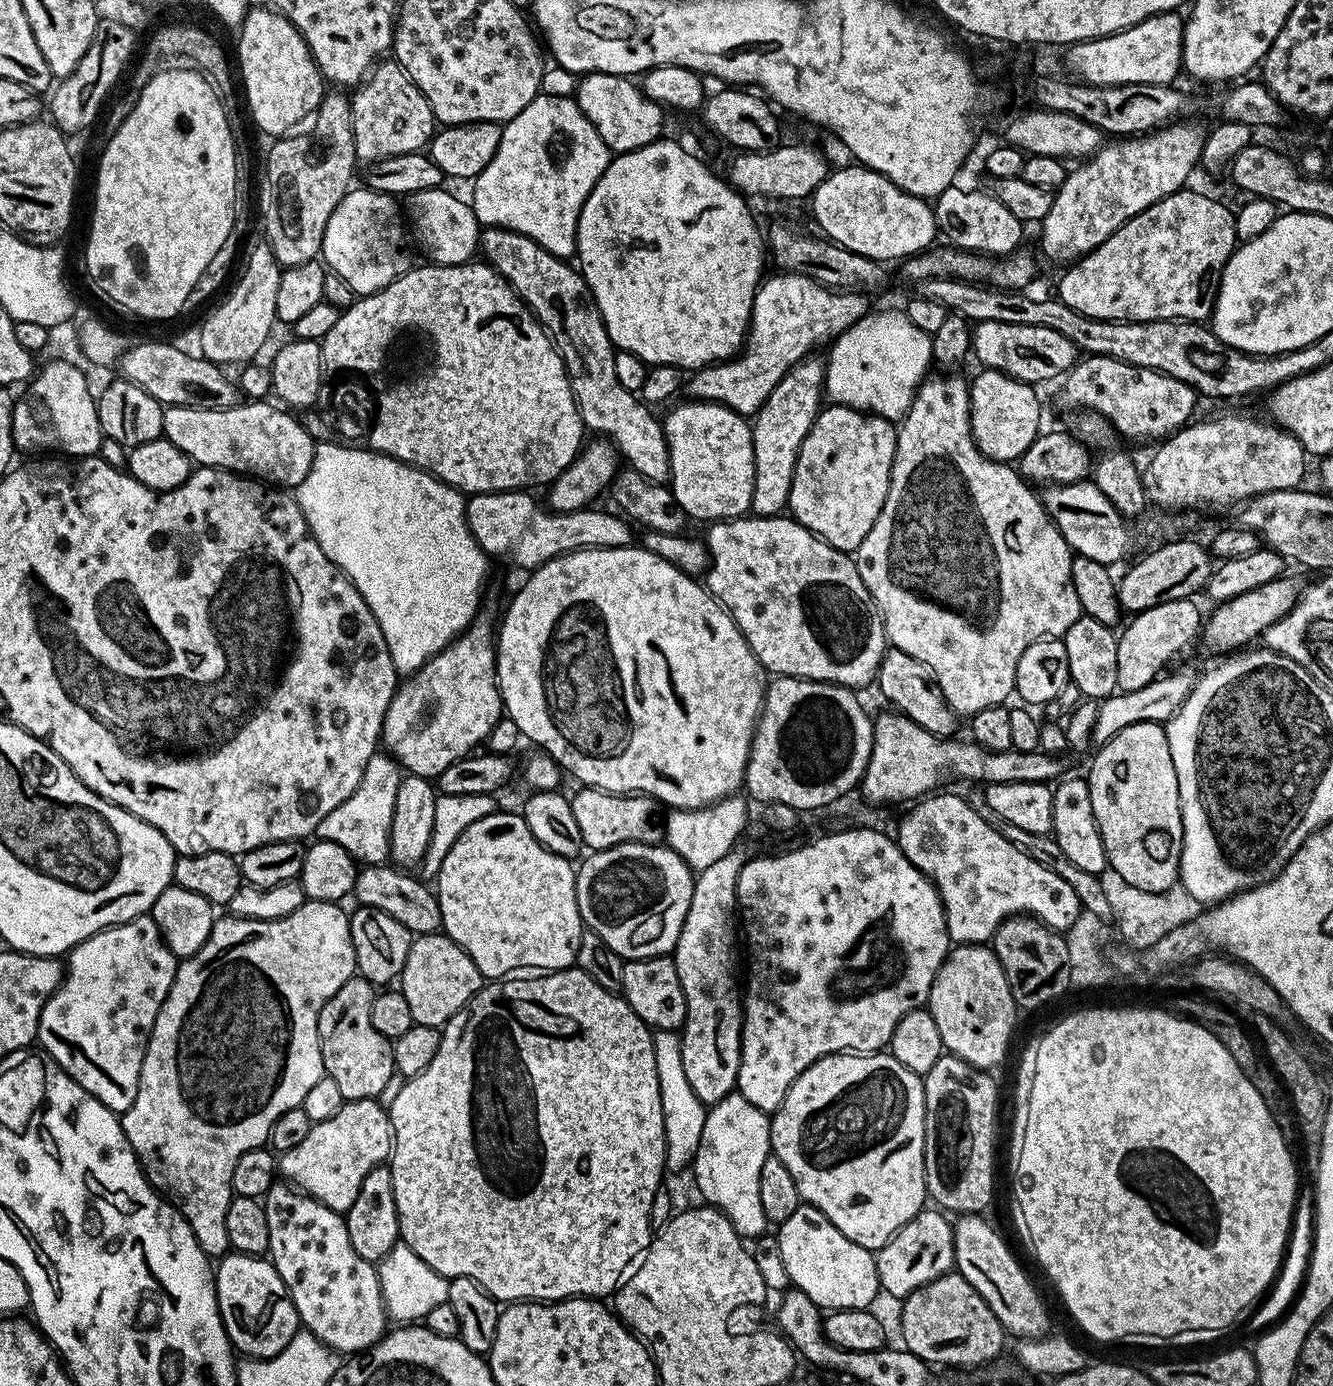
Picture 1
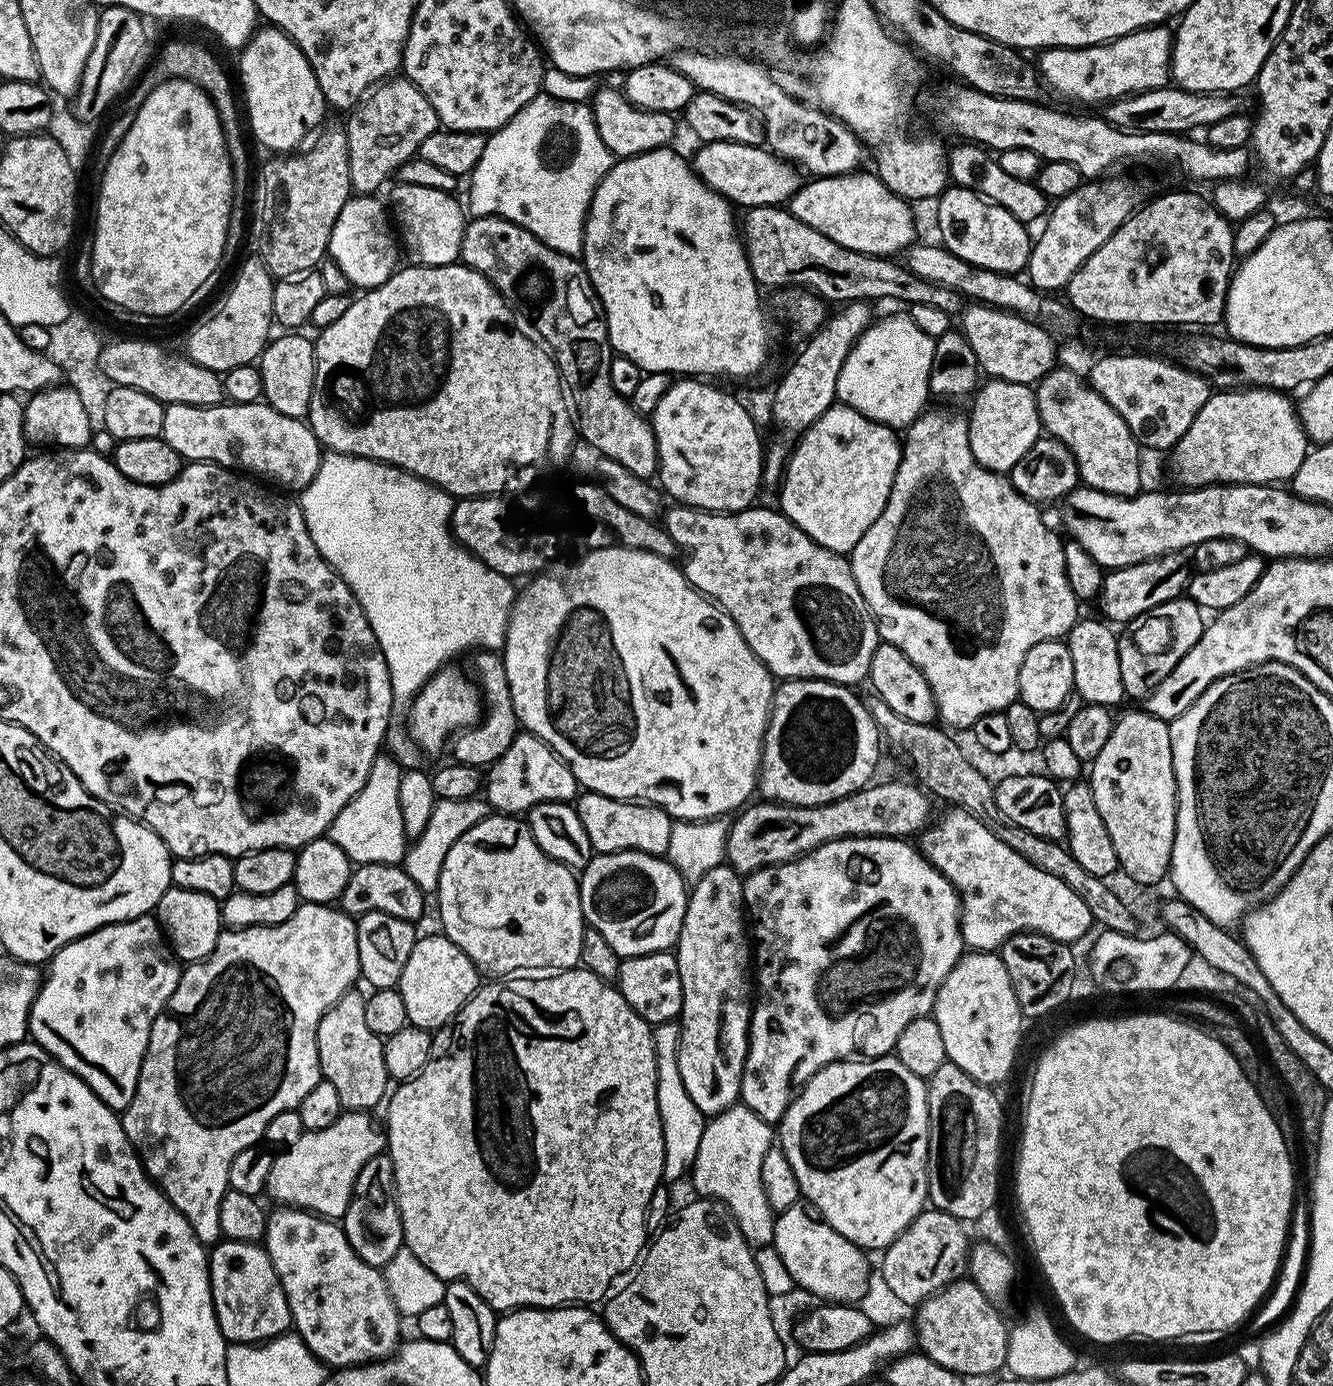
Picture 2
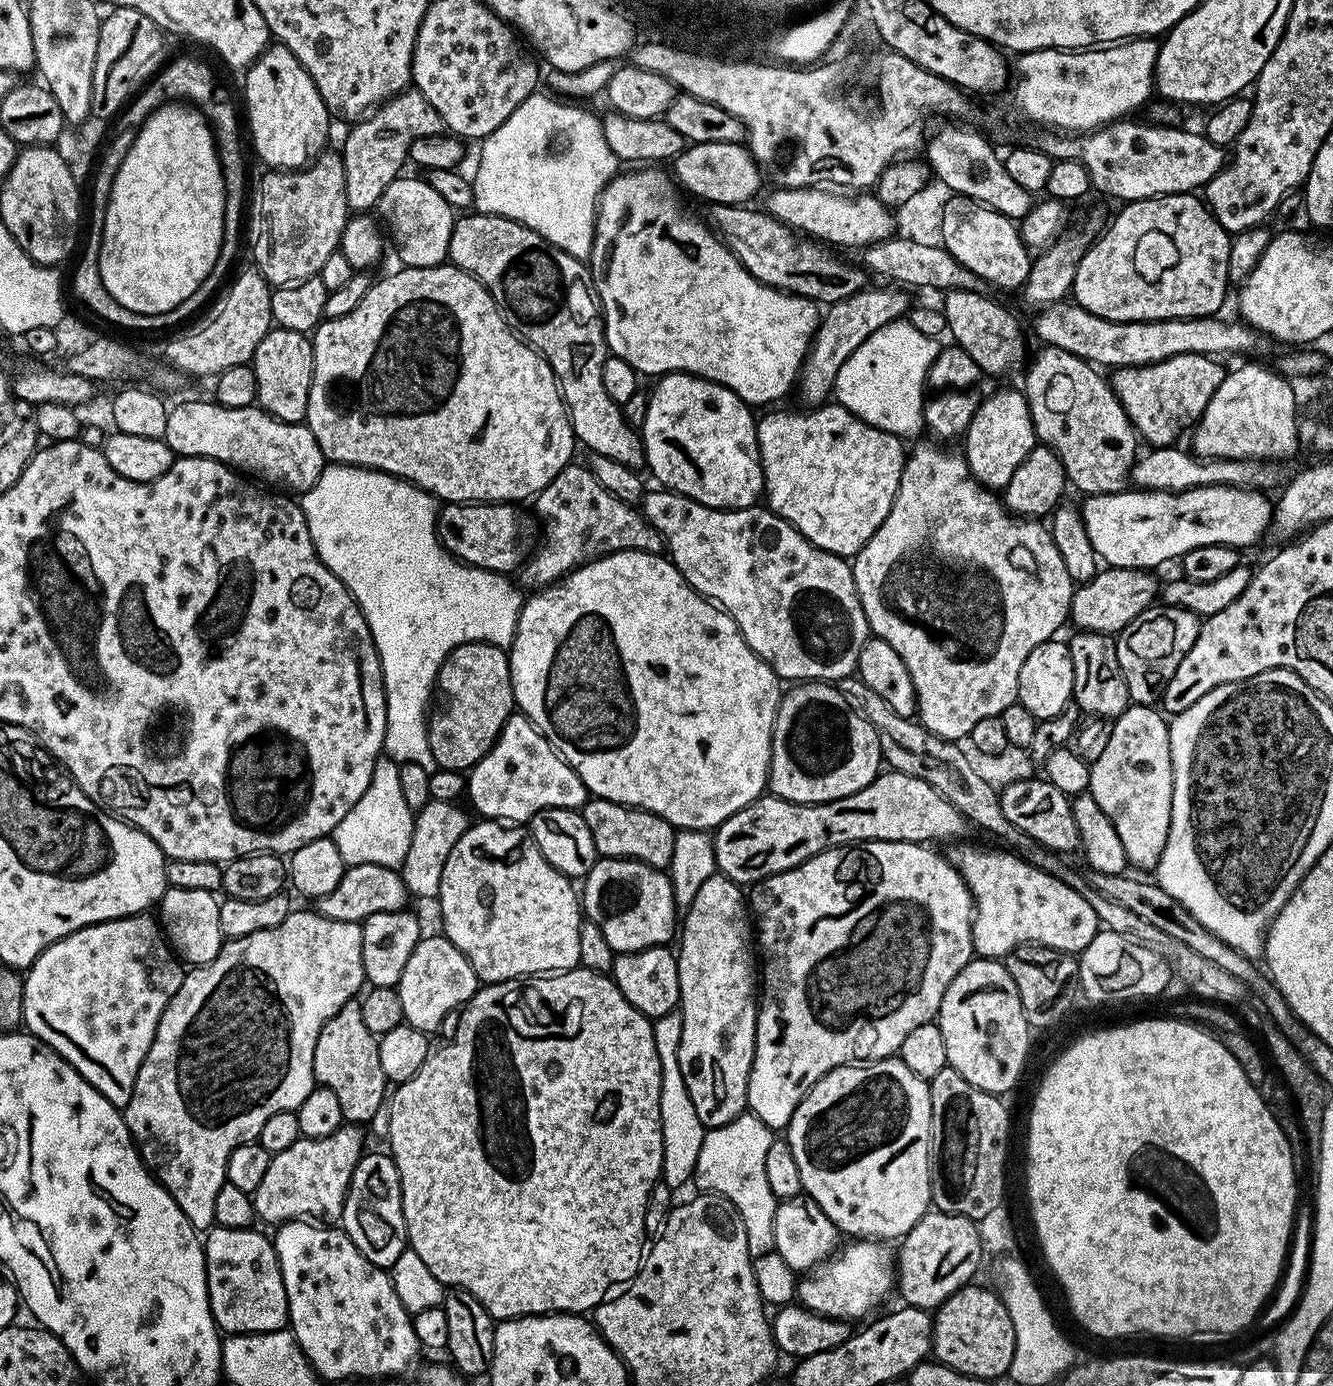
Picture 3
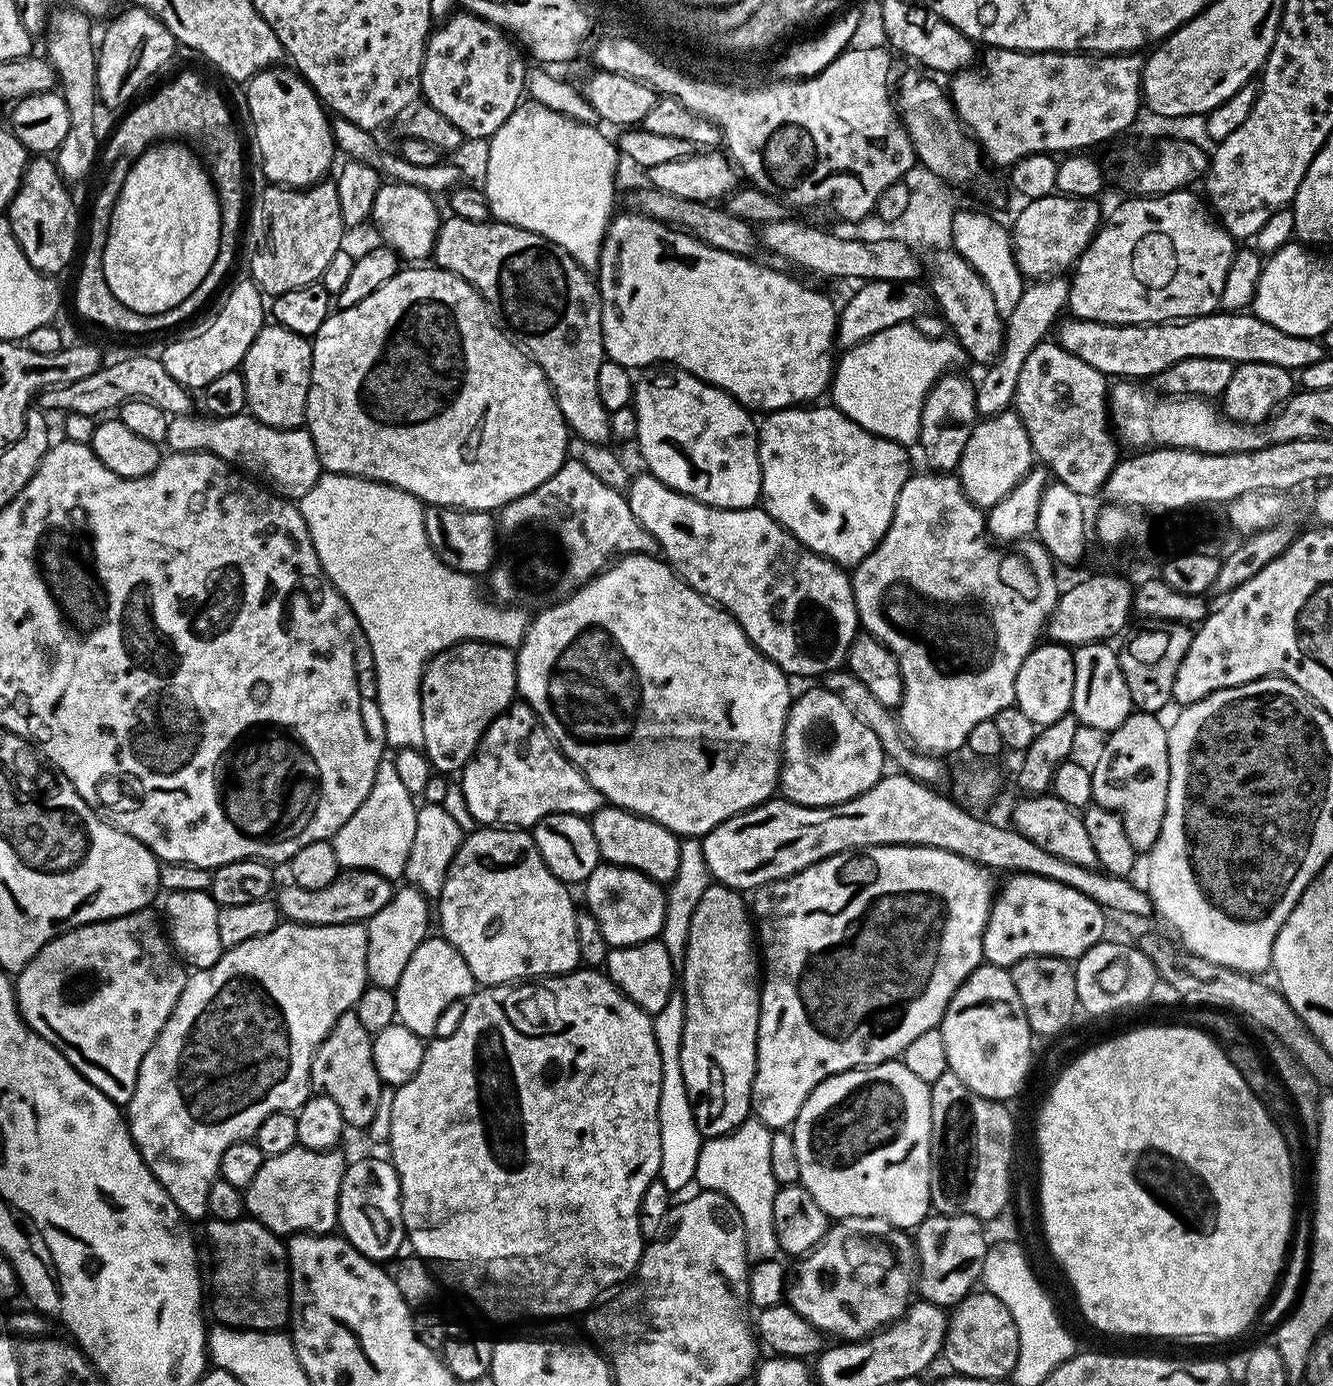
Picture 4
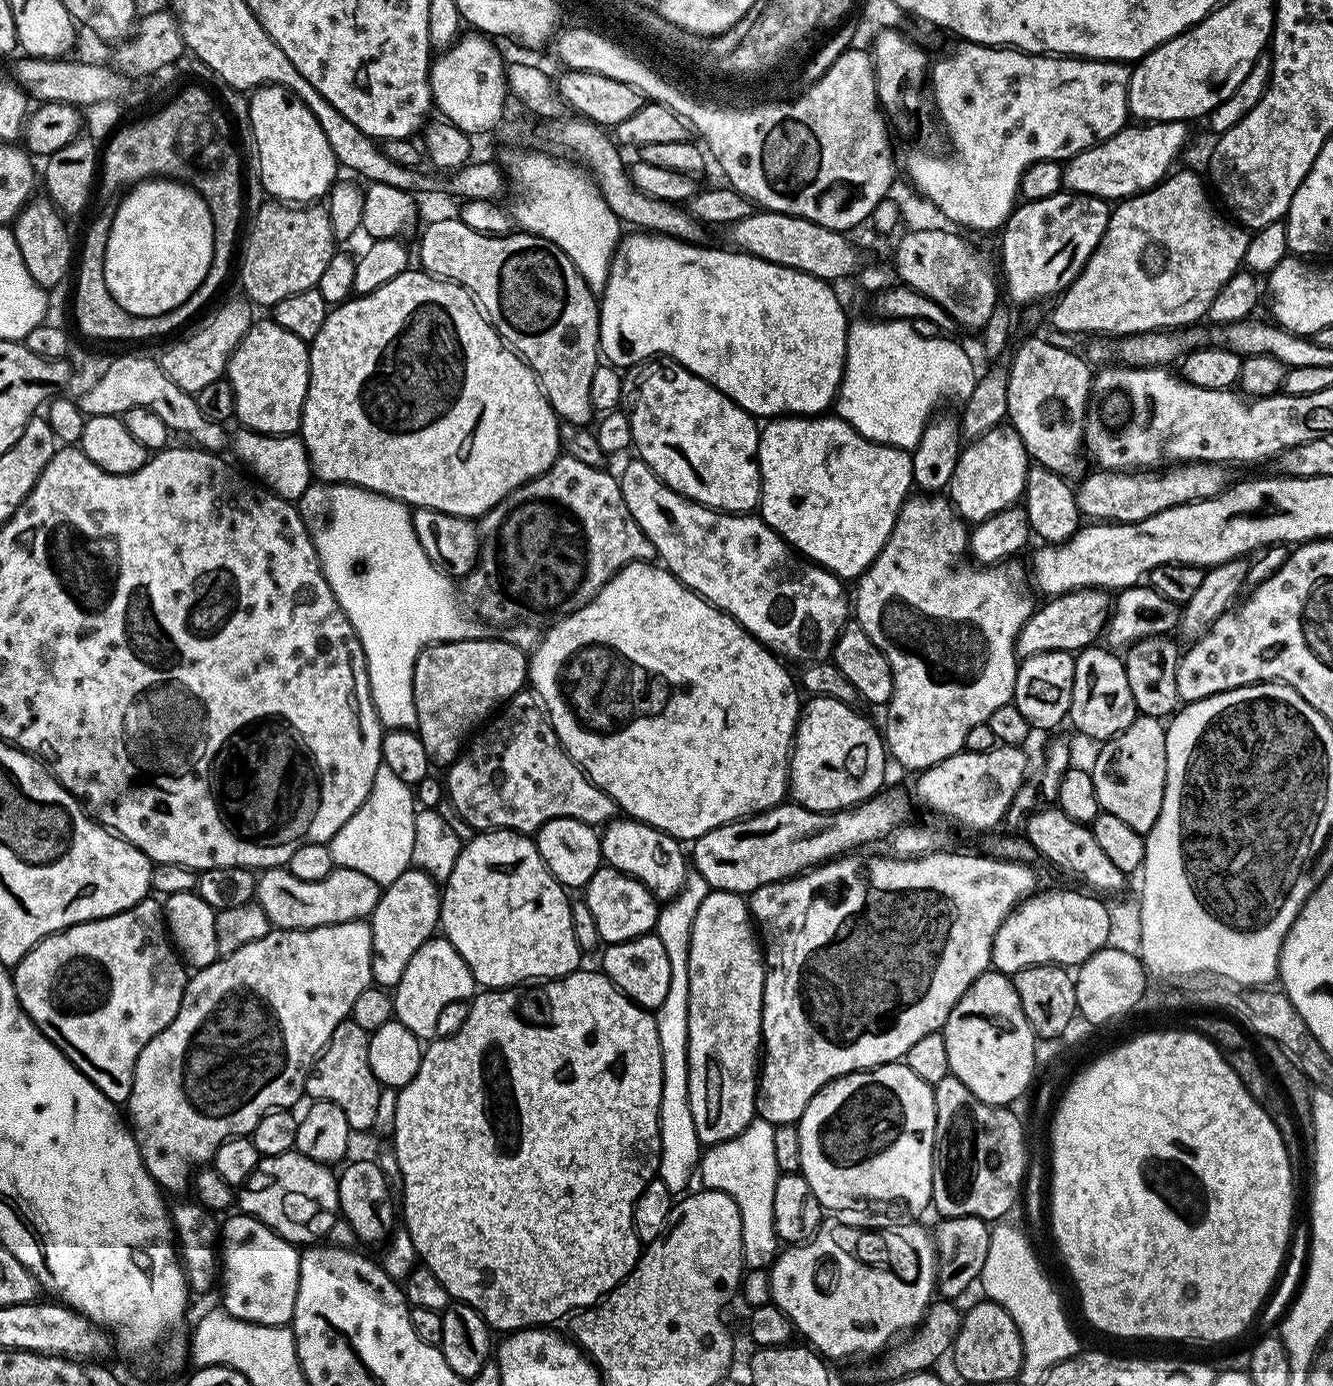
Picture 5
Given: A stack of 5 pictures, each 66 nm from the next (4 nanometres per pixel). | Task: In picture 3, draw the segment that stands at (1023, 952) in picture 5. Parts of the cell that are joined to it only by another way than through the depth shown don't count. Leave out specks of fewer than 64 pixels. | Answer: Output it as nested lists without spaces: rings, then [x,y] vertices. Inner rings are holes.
[[[956,842],[946,852],[946,859],[960,872],[961,878],[972,895],[972,950],[980,958],[1003,958],[1019,944],[1041,944],[1059,952],[1079,954],[1101,931],[1100,919],[1094,914],[1094,906],[1070,886],[1058,878],[1027,864],[1021,856],[1008,850],[999,852],[996,848],[983,848],[980,844]]]

